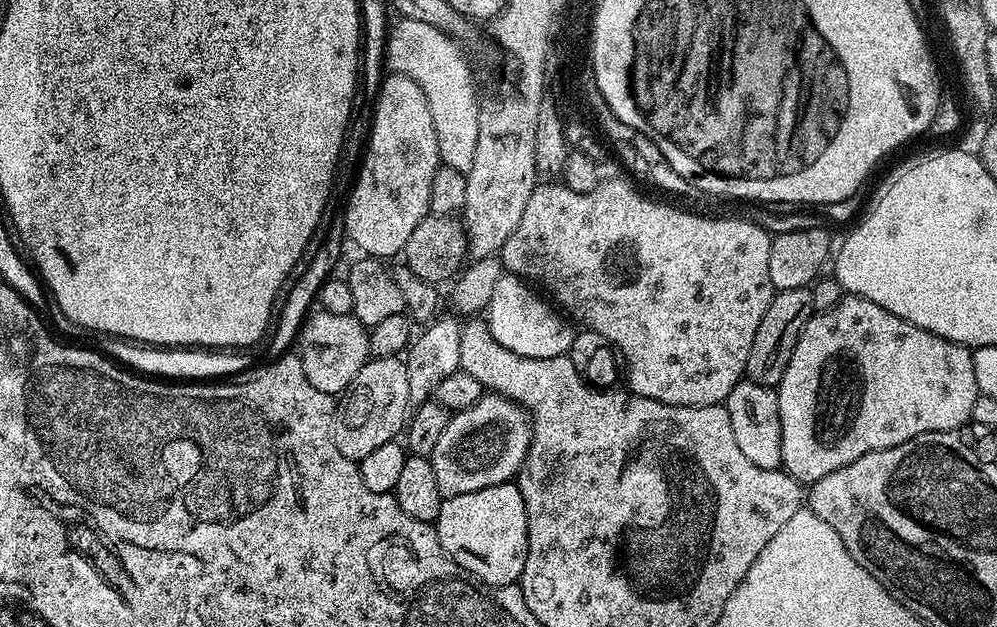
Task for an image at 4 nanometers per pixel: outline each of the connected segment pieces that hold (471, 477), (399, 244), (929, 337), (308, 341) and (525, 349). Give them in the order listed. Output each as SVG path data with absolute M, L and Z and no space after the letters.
M485 394L478 402L474 402L466 410L455 413L449 419L446 430L442 430L442 438L434 446L431 454L434 466L434 478L438 478L438 490L441 497L458 494L474 494L474 490L486 490L486 486L507 484L519 473L522 462L532 444L532 421L527 412L505 396Z
M388 74L380 84L380 93L376 96L376 113L372 116L372 133L368 136L368 153L364 156L364 165L360 168L360 177L352 188L352 197L348 200L348 209L344 212L344 228L348 236L361 249L365 256L389 258L403 253L414 226L422 222L430 212L430 190L434 174L441 168L438 138L434 134L434 118L430 118L430 102L422 94L422 86L414 78L399 74Z
M845 294L834 307L825 312L812 315L802 326L802 334L798 334L798 342L794 346L794 354L790 354L790 362L786 366L786 374L782 374L776 388L778 394L778 414L782 422L782 468L801 485L817 484L826 474L834 470L842 470L842 466L850 466L862 454L870 454L874 450L886 450L890 446L898 446L902 442L910 442L910 438L918 438L918 434L927 432L945 432L965 427L971 421L974 402L978 391L975 382L973 353L962 344L955 344L941 336L930 334L894 314L890 310L882 310L874 302L861 296Z
M313 311L305 319L298 337L298 355L310 386L315 386L330 397L335 397L349 388L358 370L362 370L362 366L370 359L368 333L369 329L360 323L357 316Z
M501 273L486 309L486 323L500 345L522 357L552 358L567 355L573 344L573 325L545 298L540 298L523 277Z

